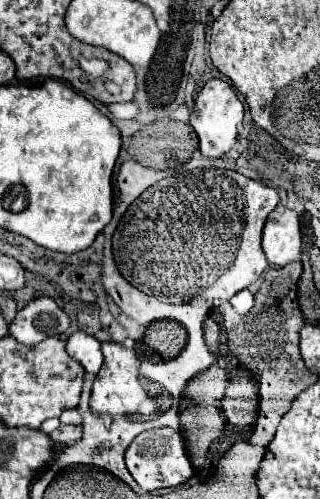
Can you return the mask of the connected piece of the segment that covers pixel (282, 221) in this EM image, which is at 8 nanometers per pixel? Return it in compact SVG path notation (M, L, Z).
M278 205L266 219L262 233L262 249L274 267L298 261L302 253L300 217L296 211Z

